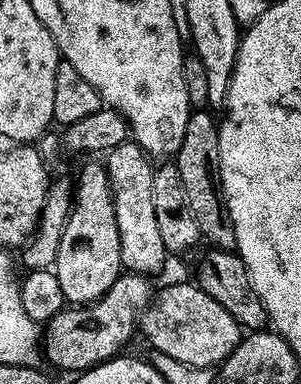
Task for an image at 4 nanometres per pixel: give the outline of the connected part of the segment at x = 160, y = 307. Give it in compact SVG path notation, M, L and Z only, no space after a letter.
M176 282L157 293L144 307L138 323L139 333L153 346L157 354L165 354L182 364L190 366L219 367L230 356L230 352L240 342L242 328L199 285Z

